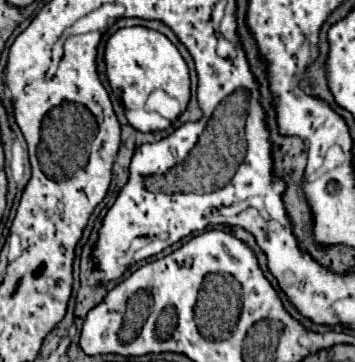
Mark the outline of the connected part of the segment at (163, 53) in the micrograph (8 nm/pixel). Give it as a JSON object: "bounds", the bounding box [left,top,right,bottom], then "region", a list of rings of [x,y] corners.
{"bounds":[104,27,190,133],"region":[[[146,27],[118,29],[106,43],[104,61],[106,61],[106,71],[108,71],[108,81],[112,85],[112,91],[124,105],[126,119],[134,129],[142,133],[154,133],[154,131],[164,131],[172,127],[172,123],[162,119],[158,113],[144,111],[146,99],[154,89],[164,89],[170,97],[178,99],[178,103],[182,105],[182,111],[188,107],[190,71],[180,51],[170,43],[166,35]]]}

